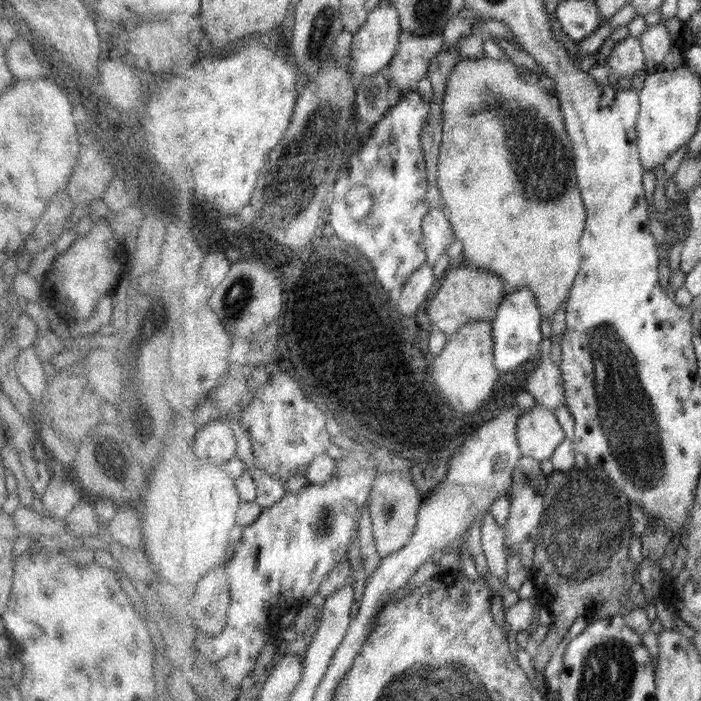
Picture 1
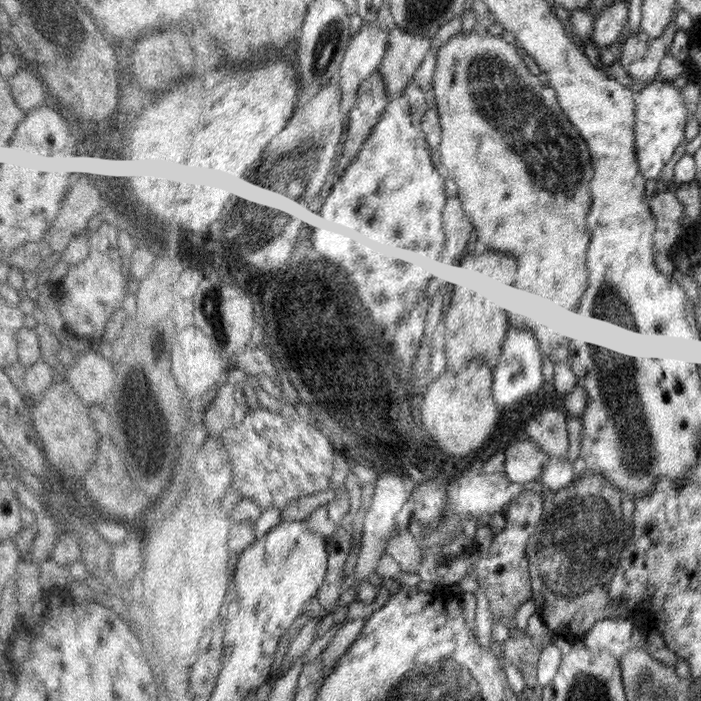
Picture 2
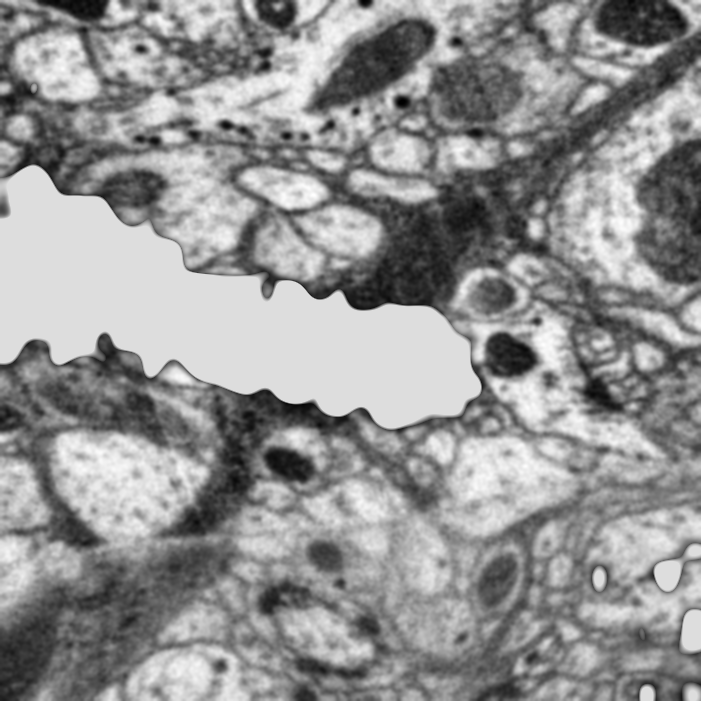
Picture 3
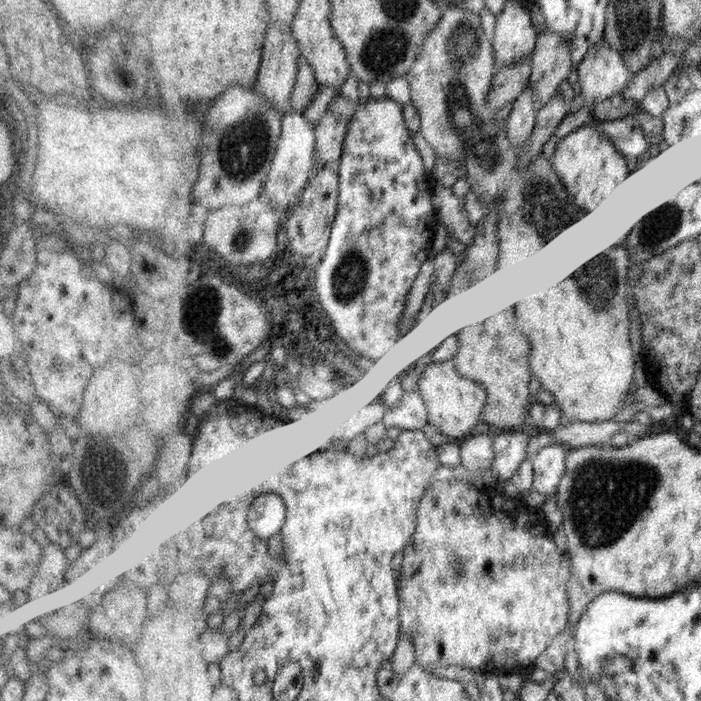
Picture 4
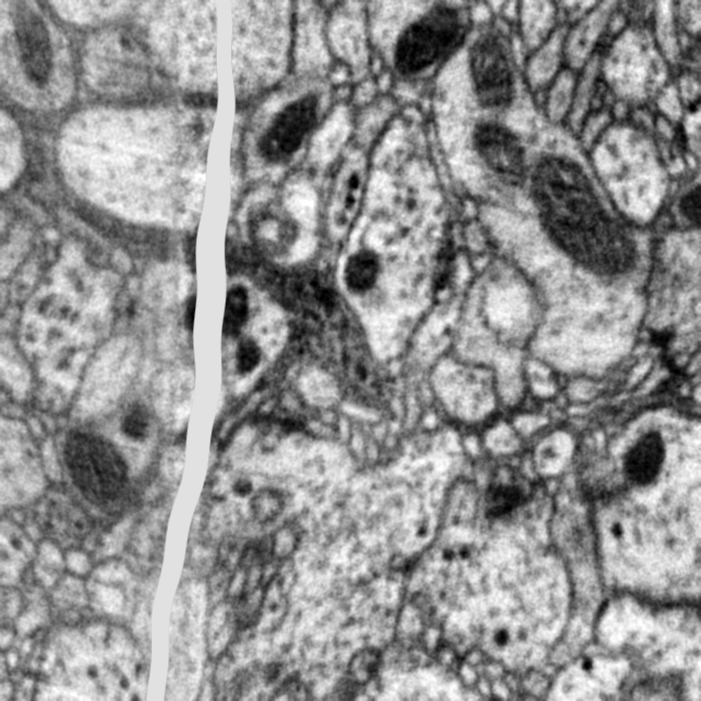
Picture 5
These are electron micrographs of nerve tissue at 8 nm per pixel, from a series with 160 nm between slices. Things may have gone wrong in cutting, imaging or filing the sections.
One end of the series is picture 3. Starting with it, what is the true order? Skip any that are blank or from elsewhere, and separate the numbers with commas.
3, 1, 2, 5, 4

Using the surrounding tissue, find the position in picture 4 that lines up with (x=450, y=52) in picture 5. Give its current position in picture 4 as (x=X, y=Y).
(x=431, y=46)

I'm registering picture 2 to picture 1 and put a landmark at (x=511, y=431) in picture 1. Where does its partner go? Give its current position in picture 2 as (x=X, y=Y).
(x=509, y=459)

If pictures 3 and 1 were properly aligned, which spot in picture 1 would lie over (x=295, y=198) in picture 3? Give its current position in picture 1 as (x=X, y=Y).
(x=513, y=310)

